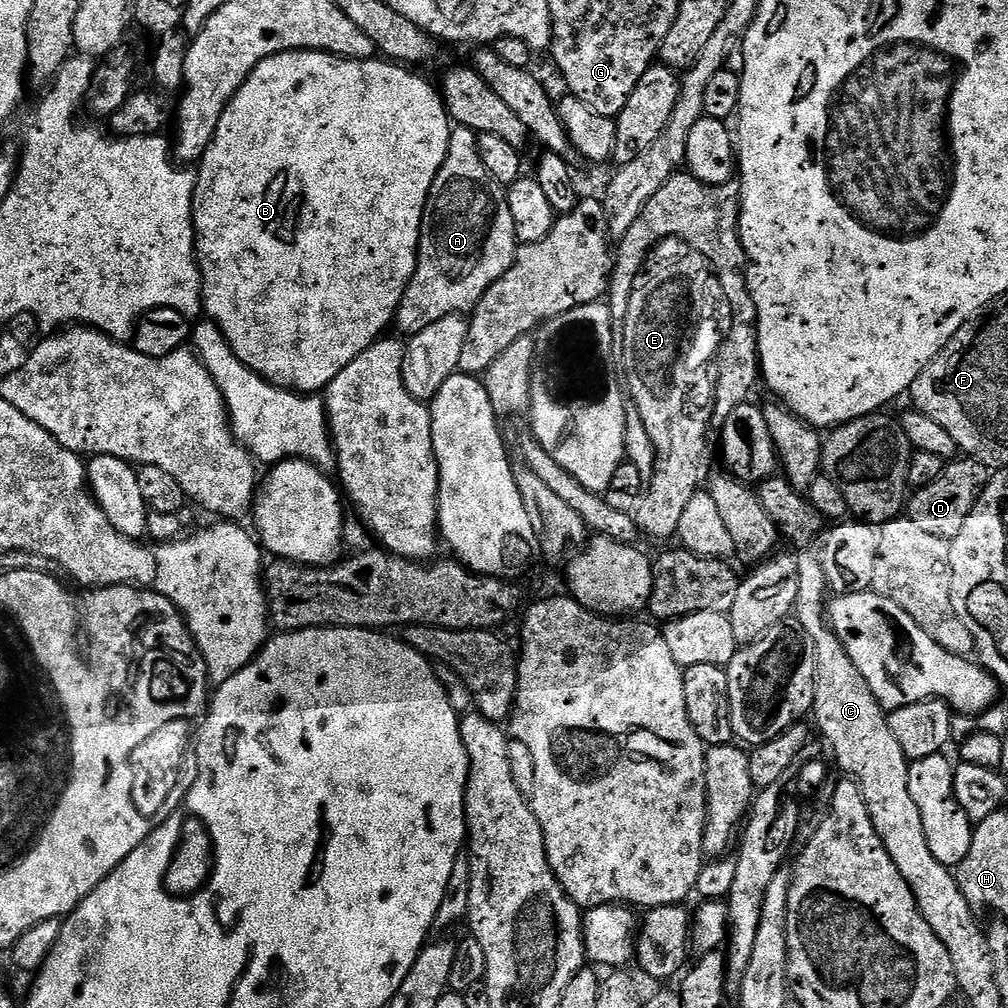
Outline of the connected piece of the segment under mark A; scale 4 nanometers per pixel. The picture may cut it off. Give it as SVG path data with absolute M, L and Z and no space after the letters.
M453 127L446 162L442 170L438 170L432 195L428 197L426 223L420 237L420 257L400 308L396 311L395 327L400 327L407 334L415 334L426 330L426 326L434 326L434 322L442 322L442 318L447 316L471 313L482 294L486 294L486 290L490 290L490 286L494 286L494 282L510 270L517 247L514 214L510 214L505 185L499 184L490 170L486 170L480 157L477 133L469 128Z

